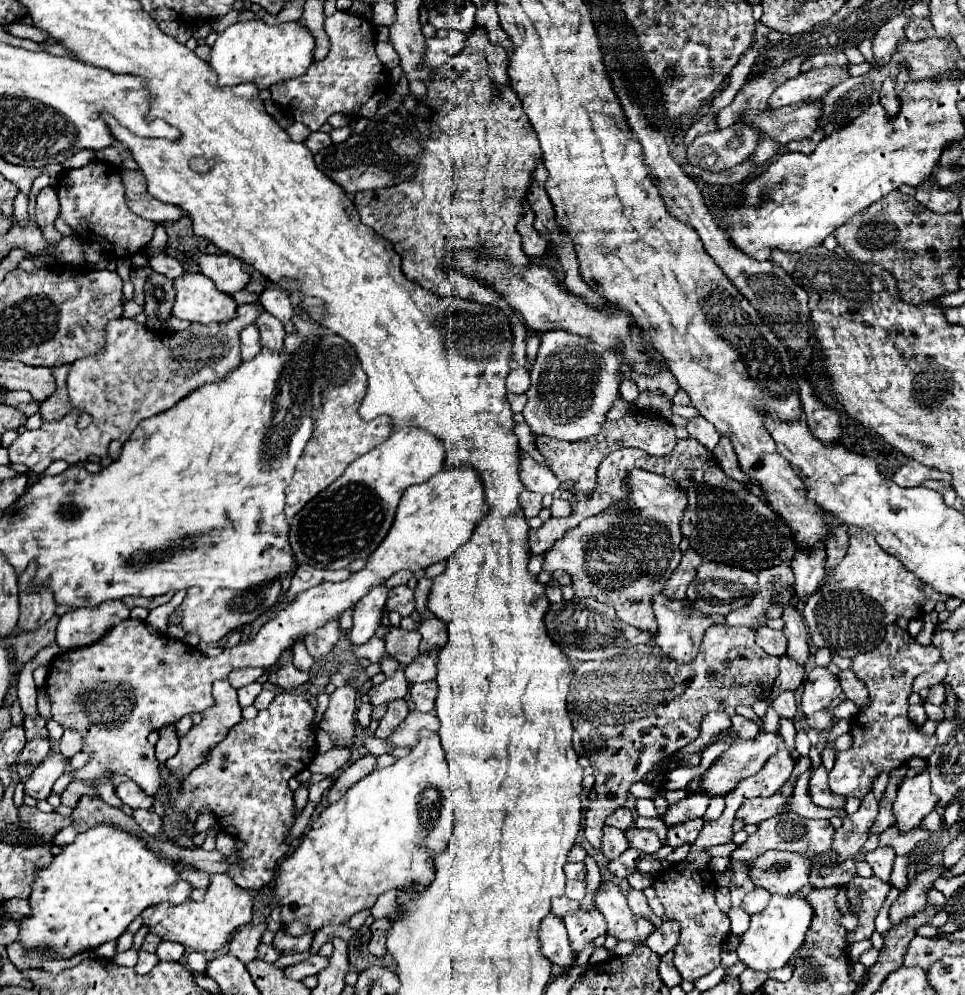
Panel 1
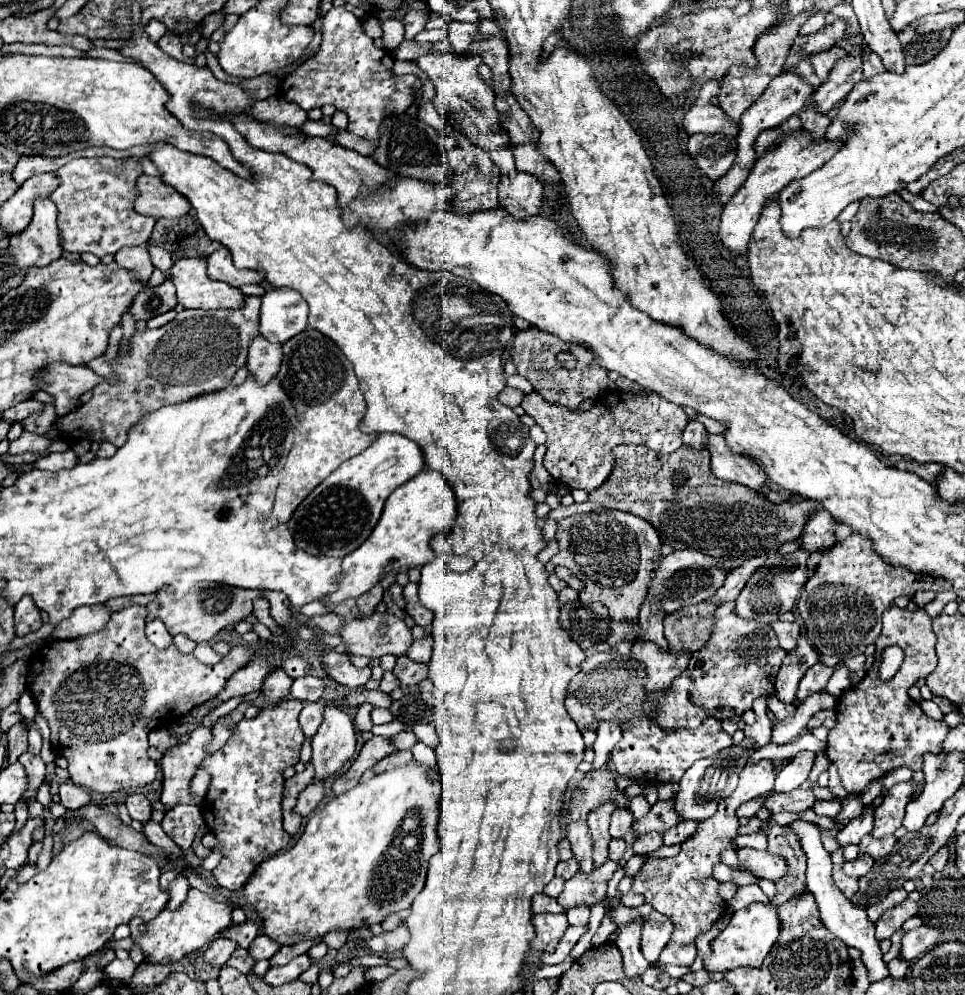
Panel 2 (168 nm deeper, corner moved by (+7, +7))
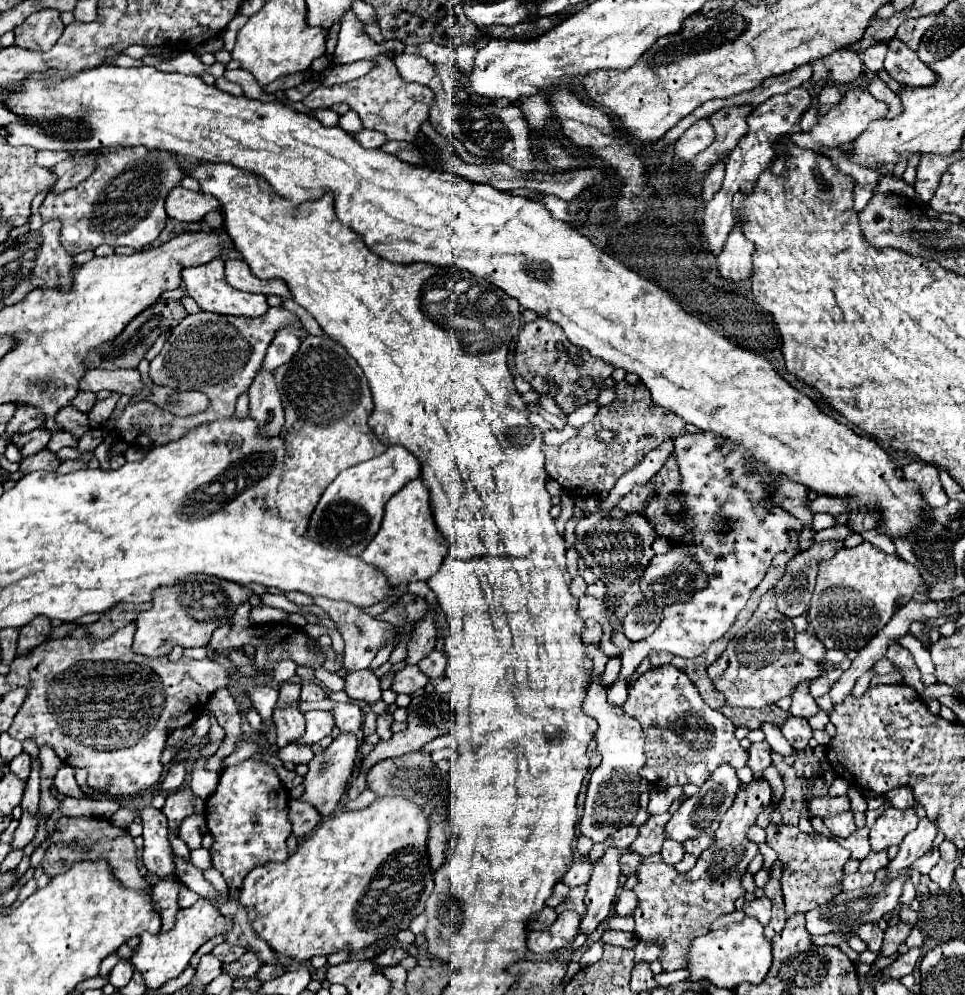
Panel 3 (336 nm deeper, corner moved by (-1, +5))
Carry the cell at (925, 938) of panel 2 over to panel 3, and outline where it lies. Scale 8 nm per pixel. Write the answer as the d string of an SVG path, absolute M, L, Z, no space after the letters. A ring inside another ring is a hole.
M914 947L914 949L910 949L908 953L904 953L904 955L900 955L890 967L886 967L882 973L888 973L888 977L894 977L894 979L900 979L900 977L904 977L904 975L908 975L908 973L912 973L914 971L914 965L916 965L916 961L922 957L922 947Z

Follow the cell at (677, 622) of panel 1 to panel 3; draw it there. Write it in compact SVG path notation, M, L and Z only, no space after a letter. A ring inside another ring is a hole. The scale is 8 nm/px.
M674 665L654 667L640 675L628 689L624 713L636 719L646 733L646 765L640 777L658 789L686 783L700 787L718 765L730 763L740 769L748 761L748 751L734 737L732 721L710 709L688 675Z

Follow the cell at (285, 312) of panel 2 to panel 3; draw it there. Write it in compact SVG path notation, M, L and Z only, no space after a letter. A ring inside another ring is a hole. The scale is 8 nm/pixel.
M296 325L282 327L276 333L274 341L270 343L262 367L268 371L276 371L280 365L284 365L288 359L292 359L292 355L298 351L298 347L300 347L300 337L296 335Z

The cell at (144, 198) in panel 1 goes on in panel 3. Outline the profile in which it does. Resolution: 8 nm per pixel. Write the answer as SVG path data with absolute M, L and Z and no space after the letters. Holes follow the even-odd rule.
M174 187L166 197L166 213L178 221L200 221L206 213L218 209L218 201L212 195L200 191L188 191Z

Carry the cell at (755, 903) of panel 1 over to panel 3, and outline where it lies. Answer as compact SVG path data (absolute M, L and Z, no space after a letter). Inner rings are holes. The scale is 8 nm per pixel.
M762 897L762 899L752 899L752 901L746 901L742 905L742 911L750 917L756 917L762 925L766 925L770 921L770 899L768 897Z

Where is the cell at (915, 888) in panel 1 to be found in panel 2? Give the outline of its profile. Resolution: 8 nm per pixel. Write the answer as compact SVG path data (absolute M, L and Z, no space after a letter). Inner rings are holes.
M906 899L904 903L884 911L884 915L878 919L876 923L876 939L878 941L884 941L884 939L890 939L894 931L898 931L902 927L902 923L910 917L914 917L918 913L918 905L910 899Z

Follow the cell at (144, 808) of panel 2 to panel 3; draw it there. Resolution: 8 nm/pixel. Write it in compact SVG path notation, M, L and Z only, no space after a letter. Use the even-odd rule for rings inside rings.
M152 805L142 807L138 811L138 817L144 825L144 865L148 871L166 877L174 873L172 865L172 849L168 843L168 823L164 819L164 813L160 809L154 809Z

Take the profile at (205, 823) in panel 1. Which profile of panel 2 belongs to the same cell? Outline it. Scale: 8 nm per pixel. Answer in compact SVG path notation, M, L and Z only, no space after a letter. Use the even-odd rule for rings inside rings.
M198 769L192 779L192 793L198 797L204 797L208 791L208 785L210 785L210 773L204 769Z

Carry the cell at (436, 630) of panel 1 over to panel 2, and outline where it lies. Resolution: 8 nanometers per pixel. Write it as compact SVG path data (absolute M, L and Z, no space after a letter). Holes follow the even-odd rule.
M424 637L420 641L414 641L406 653L416 663L428 663L432 657L432 637Z

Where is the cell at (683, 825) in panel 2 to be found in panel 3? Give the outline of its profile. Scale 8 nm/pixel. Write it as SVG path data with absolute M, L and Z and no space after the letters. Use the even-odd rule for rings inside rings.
M700 835L700 837L696 837L696 839L684 841L684 849L686 849L686 853L698 857L710 843L712 843L712 837L710 837L710 835Z

